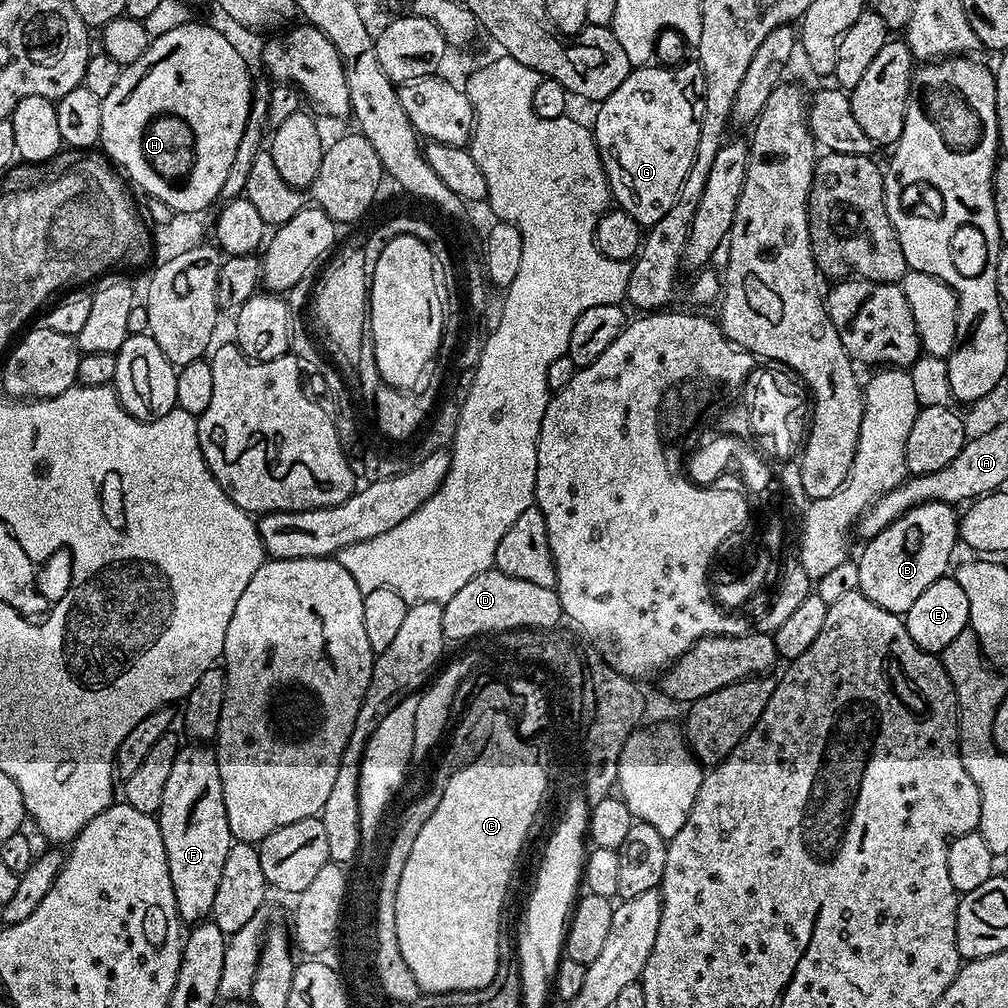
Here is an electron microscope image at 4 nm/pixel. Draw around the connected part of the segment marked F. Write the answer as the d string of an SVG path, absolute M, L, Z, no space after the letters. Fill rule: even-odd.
M184 746L176 753L174 767L170 769L162 790L158 819L180 919L184 922L203 921L214 906L218 878L222 878L222 865L226 863L226 854L230 854L234 843L230 822L226 818L222 778L211 747Z

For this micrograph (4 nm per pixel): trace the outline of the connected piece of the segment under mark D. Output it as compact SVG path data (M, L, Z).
M489 570L470 578L454 598L445 600L442 614L442 630L445 641L468 640L471 636L484 636L487 632L499 634L514 632L522 628L543 628L552 630L562 620L560 600L555 588L534 586L534 582L522 582L518 578L510 578L510 574L502 574Z

